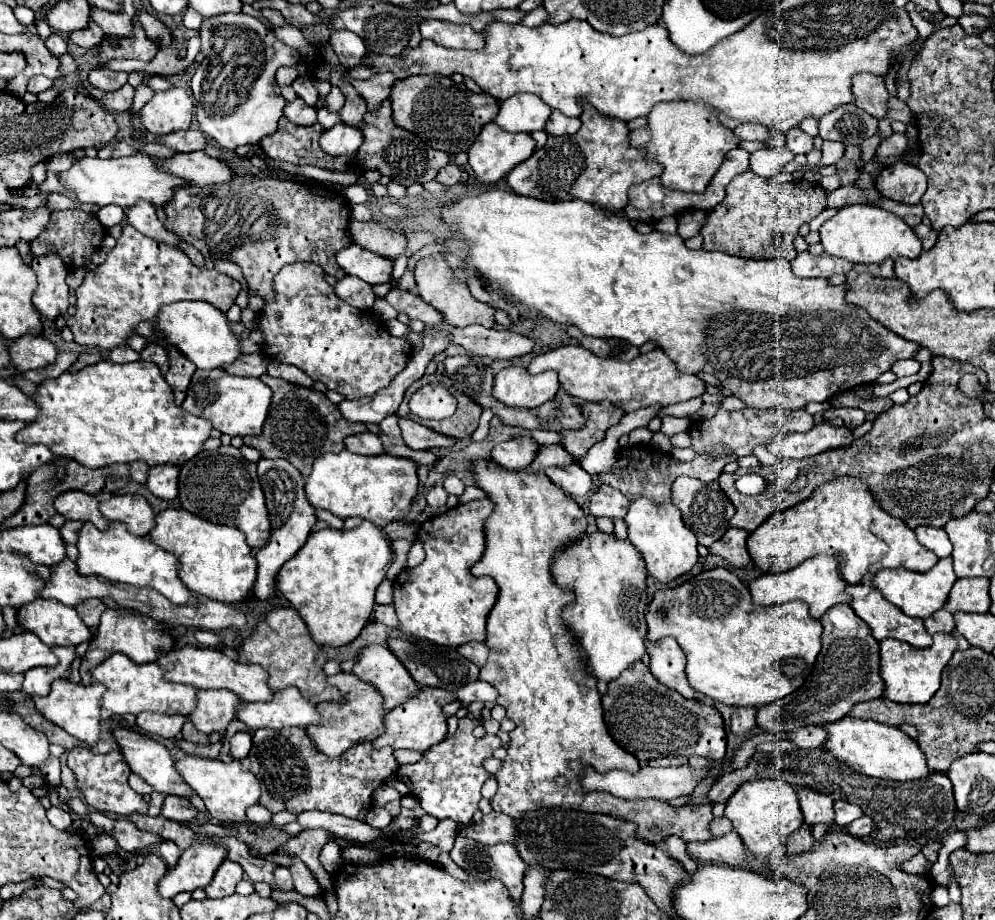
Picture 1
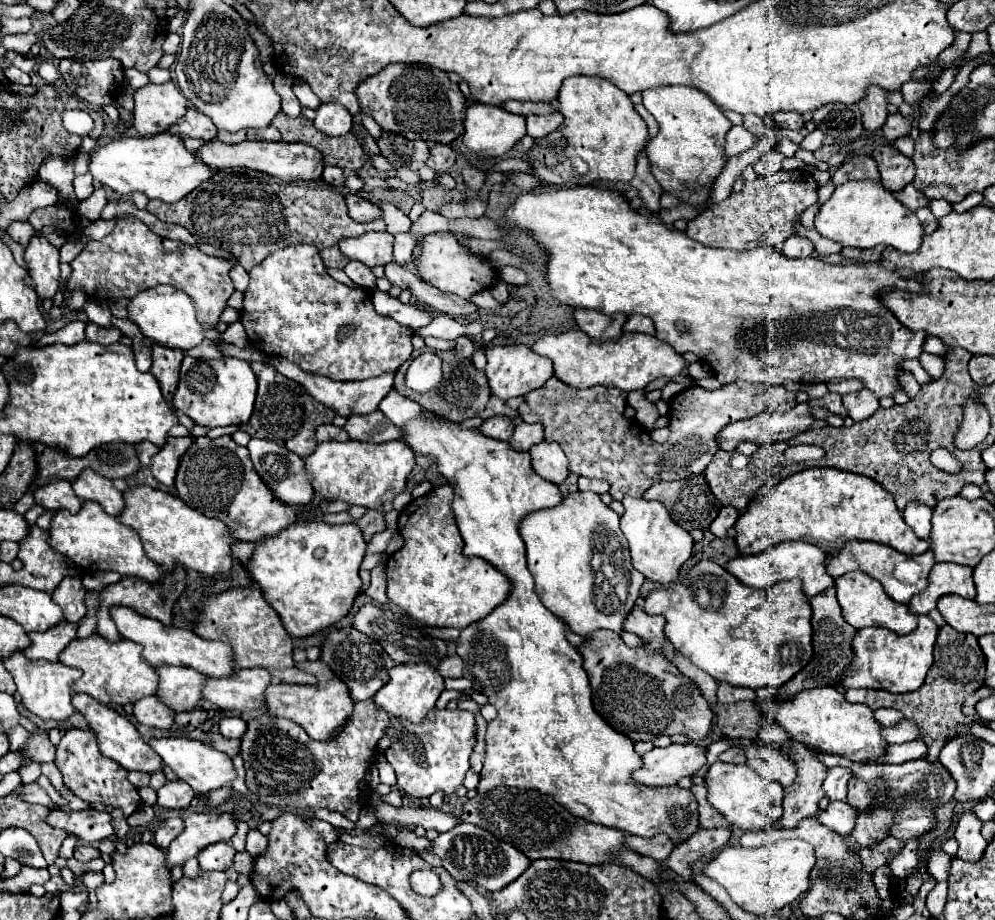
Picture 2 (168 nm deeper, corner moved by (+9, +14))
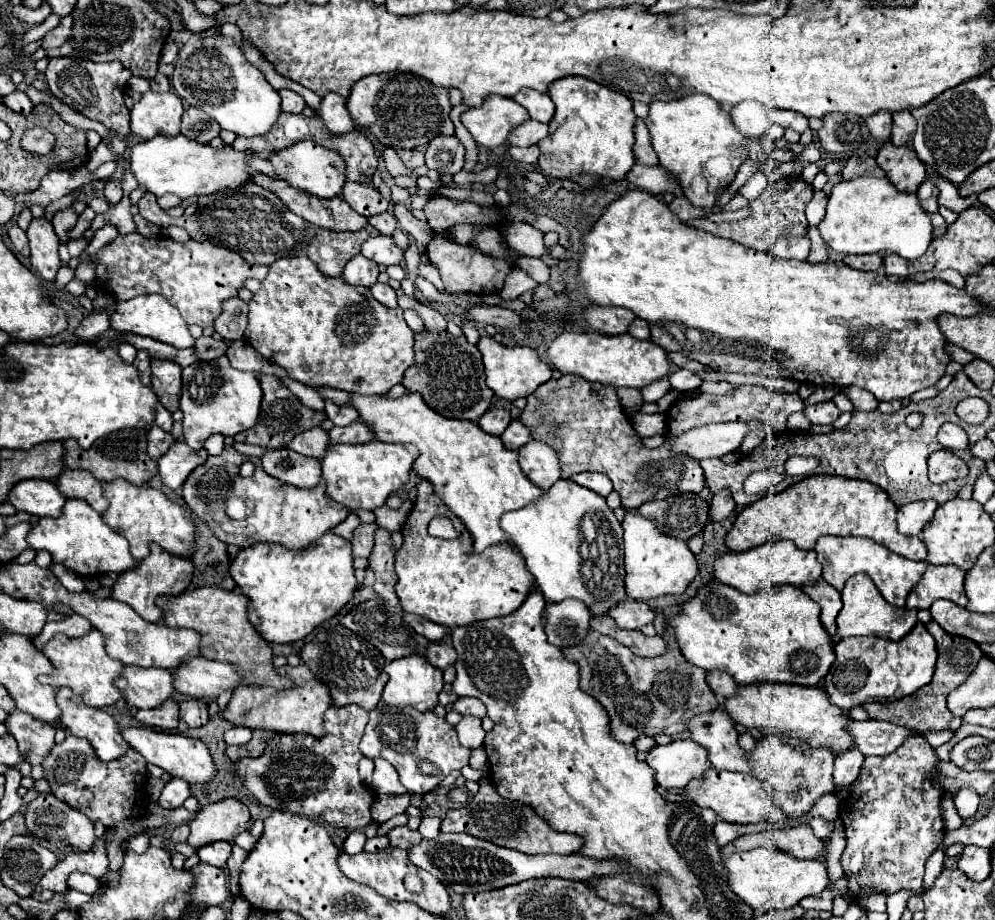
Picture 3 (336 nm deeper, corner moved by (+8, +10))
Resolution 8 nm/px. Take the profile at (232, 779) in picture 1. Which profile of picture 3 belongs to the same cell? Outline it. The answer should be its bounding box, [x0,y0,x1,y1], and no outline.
[121,728,217,784]

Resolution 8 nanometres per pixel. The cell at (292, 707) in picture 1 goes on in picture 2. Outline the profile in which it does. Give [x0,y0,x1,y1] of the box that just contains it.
[202,668,272,710]

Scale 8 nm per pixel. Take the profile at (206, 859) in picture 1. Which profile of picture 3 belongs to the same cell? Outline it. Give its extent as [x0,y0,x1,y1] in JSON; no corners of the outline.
[187,798,249,850]

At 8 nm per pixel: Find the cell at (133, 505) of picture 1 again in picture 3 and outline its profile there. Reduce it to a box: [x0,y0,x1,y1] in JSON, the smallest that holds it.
[57,470,109,514]

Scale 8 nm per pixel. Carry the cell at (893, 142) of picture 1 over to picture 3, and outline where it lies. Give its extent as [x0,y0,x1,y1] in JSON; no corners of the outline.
[891,110,917,146]

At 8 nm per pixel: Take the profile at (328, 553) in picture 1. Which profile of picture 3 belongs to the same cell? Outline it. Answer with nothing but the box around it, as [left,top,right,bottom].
[229,532,357,644]

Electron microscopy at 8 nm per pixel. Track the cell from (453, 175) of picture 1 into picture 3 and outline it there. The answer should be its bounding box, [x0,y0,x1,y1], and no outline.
[425,136,465,174]

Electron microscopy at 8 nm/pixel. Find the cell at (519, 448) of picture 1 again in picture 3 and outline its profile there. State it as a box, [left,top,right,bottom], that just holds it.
[479,408,511,436]

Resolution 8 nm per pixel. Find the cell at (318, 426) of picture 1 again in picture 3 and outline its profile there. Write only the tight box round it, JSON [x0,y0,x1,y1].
[235,374,327,450]

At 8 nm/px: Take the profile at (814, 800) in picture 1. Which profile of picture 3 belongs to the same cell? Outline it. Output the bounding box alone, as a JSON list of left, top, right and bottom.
[687,708,753,774]

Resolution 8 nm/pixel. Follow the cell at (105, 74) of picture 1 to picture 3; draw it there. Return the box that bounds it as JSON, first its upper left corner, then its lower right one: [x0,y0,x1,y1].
[45,58,131,138]

